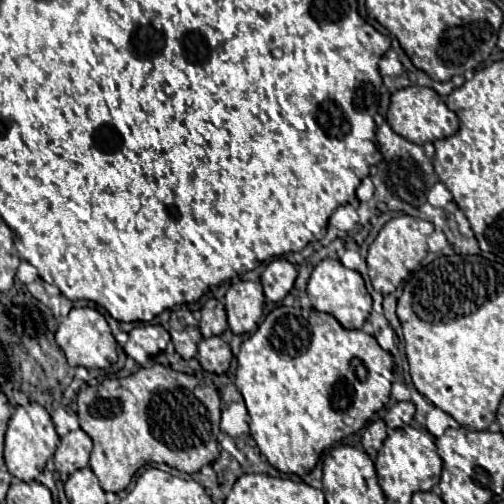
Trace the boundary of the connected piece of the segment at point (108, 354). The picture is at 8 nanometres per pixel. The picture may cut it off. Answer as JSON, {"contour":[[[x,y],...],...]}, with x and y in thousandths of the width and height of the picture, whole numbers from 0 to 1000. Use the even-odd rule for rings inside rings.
{"contour":[[[143,611],[127,639],[111,655],[111,683],[135,710],[139,726],[167,730],[214,730],[234,714],[234,679],[226,675],[210,631],[190,611]]]}

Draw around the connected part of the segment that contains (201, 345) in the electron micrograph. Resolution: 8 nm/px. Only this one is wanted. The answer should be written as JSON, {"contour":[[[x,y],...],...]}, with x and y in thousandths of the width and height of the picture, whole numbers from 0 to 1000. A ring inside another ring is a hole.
{"contour":[[[421,667],[421,671],[401,671],[393,679],[389,710],[405,734],[425,742],[444,742],[456,730],[460,698],[456,687],[437,667]]]}

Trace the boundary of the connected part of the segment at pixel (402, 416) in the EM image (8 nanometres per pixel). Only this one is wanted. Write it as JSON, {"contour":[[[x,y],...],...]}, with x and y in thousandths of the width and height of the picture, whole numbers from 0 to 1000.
{"contour":[[[782,798],[770,810],[762,837],[770,849],[796,849],[817,837],[823,817],[825,810],[817,798]]]}

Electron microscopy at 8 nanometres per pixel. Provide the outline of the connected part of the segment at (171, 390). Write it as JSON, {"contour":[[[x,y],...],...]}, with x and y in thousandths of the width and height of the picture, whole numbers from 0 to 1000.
{"contour":[[[321,722],[282,730],[250,750],[222,750],[206,754],[194,766],[163,770],[155,778],[155,829],[159,849],[187,877],[187,889],[179,897],[179,929],[187,933],[198,964],[210,976],[246,972],[258,960],[262,944],[298,917],[325,917],[357,937],[385,940],[437,905],[429,873],[437,861],[437,786],[429,770],[409,762],[397,766],[389,746],[345,738],[341,730]]]}

